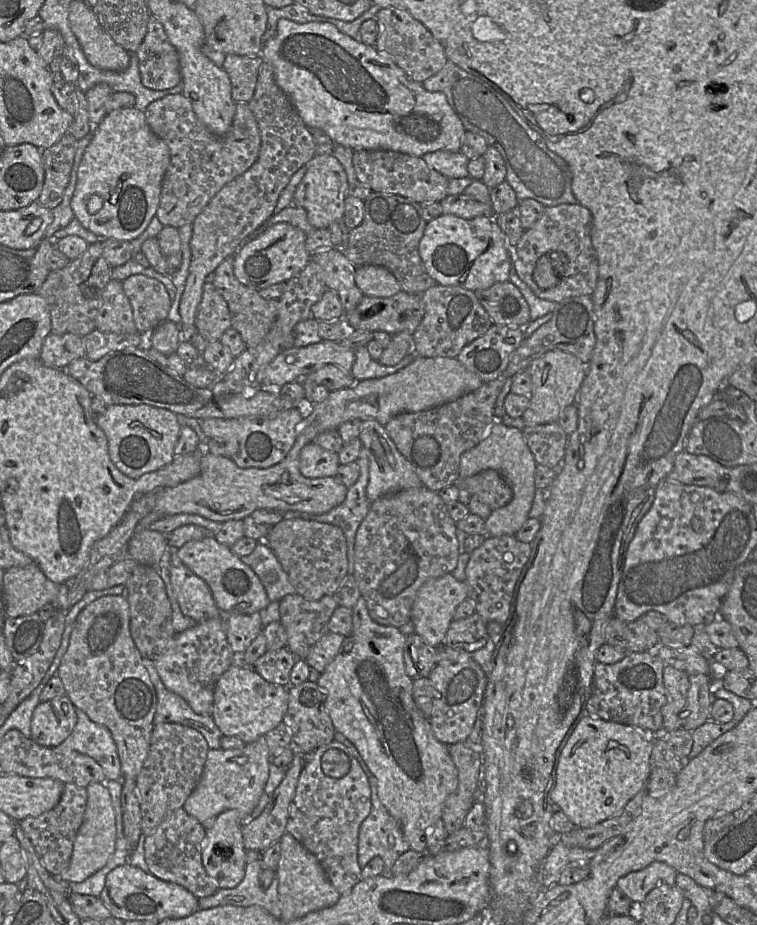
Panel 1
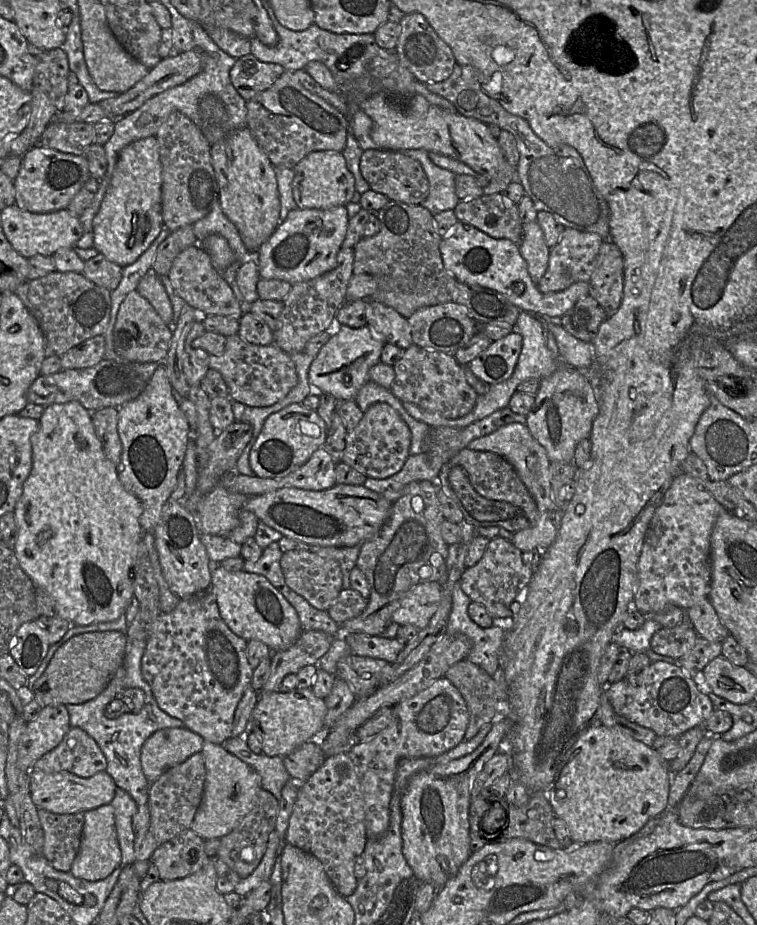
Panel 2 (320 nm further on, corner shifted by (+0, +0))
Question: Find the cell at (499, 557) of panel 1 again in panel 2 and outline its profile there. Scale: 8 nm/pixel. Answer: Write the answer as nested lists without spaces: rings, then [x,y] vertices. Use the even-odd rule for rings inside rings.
[[[499,536],[489,540],[486,550],[481,559],[473,566],[466,567],[459,580],[463,592],[473,602],[483,605],[488,614],[493,618],[508,618],[513,615],[513,609],[517,607],[517,601],[523,594],[526,586],[531,580],[533,569],[523,563],[522,552],[510,541]]]

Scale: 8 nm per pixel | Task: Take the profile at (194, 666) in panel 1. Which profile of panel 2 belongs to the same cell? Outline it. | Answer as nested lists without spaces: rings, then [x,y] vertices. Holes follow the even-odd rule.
[[[207,589],[190,595],[188,597],[179,599],[175,608],[168,613],[161,613],[156,621],[153,623],[150,635],[146,641],[146,648],[141,659],[141,672],[145,681],[150,686],[156,702],[161,710],[170,715],[171,717],[181,720],[185,728],[200,735],[204,741],[212,742],[215,744],[223,745],[226,740],[232,737],[232,724],[234,720],[235,711],[239,701],[241,700],[245,689],[251,686],[253,669],[250,666],[246,655],[246,640],[233,633],[226,625],[220,616],[216,596],[213,589]]]

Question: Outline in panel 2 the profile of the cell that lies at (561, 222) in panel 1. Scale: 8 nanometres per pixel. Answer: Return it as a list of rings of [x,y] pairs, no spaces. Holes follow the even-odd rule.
[[[566,227],[558,243],[550,249],[548,267],[537,283],[537,288],[542,293],[549,294],[562,291],[578,281],[589,282],[596,267],[600,246],[604,240],[597,233]]]

